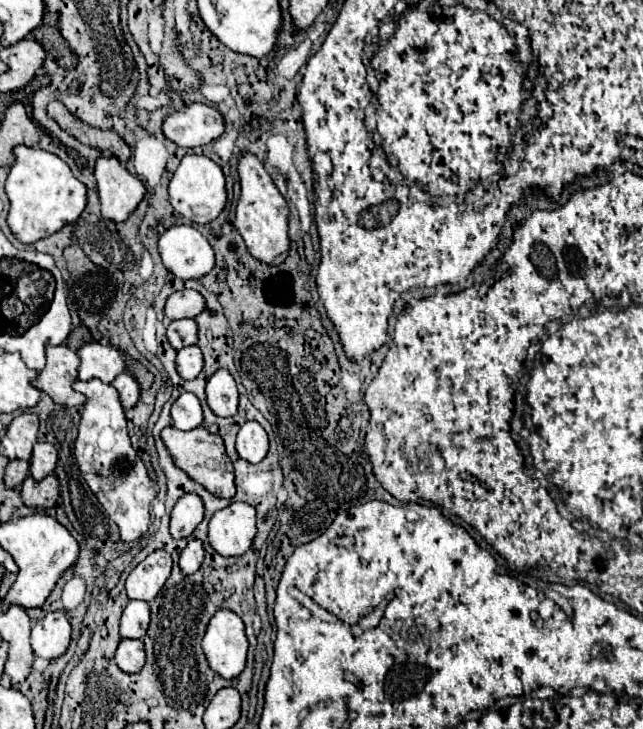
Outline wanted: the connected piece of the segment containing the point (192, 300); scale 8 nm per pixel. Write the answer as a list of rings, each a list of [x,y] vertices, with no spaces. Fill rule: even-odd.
[[[178,290],[174,292],[164,306],[164,314],[170,320],[194,318],[204,310],[204,298],[196,290]]]

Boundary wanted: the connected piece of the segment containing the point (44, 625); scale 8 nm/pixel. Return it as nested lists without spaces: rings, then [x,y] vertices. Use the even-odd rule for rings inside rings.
[[[50,612],[40,622],[34,624],[30,646],[34,656],[54,660],[62,656],[70,644],[70,622],[66,620],[66,612]]]

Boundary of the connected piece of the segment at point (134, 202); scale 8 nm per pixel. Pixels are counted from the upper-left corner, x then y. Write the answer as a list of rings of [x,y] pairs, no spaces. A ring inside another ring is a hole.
[[[100,156],[94,178],[100,196],[100,214],[104,220],[124,222],[146,194],[144,184],[132,176],[116,158]]]

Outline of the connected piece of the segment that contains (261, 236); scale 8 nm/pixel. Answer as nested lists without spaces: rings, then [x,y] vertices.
[[[242,150],[238,158],[238,176],[240,176],[240,198],[236,206],[234,228],[244,238],[248,252],[260,262],[278,266],[288,256],[288,204],[274,186],[270,174],[264,170],[264,164],[248,150]]]

